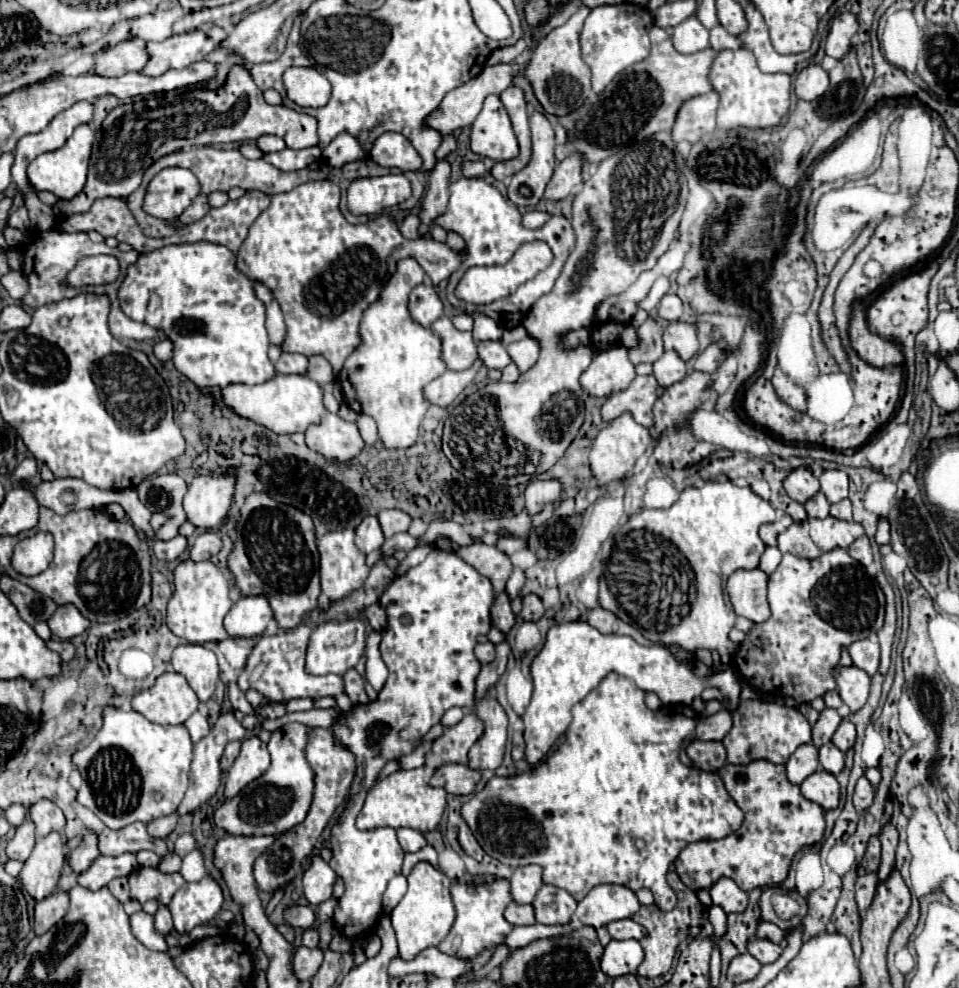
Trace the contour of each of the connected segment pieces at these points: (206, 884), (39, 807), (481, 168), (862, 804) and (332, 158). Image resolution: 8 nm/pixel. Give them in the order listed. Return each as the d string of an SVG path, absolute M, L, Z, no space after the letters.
M211 876L195 884L183 884L169 902L175 932L189 934L195 926L207 924L221 910L221 904L221 888Z
M39 800L37 804L33 804L29 808L29 818L35 824L37 838L43 838L53 830L63 832L63 826L65 826L65 816L63 816L61 808L57 804L53 804L51 800Z
M463 162L463 174L467 178L471 178L471 176L483 176L487 172L489 170L487 170L487 166L483 162Z
M863 776L859 778L857 786L855 786L855 794L853 794L853 804L855 804L855 810L859 814L863 814L871 804L873 804L873 798L875 798L875 792L869 784L869 780Z
M339 134L327 148L323 148L323 158L331 166L345 166L353 160L365 156L365 150L359 146L359 140L351 134Z

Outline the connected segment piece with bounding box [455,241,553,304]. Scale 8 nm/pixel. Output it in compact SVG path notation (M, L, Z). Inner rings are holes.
M533 241L523 244L507 264L501 266L473 266L465 272L465 276L459 280L455 294L473 304L487 304L499 298L505 298L507 294L513 294L521 284L531 280L537 272L545 269L551 264L553 253L549 246L543 241Z

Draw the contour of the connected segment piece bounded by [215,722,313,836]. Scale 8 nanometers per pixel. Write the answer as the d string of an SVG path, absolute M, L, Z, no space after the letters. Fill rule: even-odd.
M285 724L277 732L273 732L269 740L269 752L271 752L271 768L251 782L247 788L243 788L235 798L225 800L217 810L215 810L215 824L223 830L227 830L233 836L271 836L271 834L281 834L297 824L301 824L309 812L311 806L311 796L313 796L313 770L309 768L305 760L305 744L307 744L307 732L311 728L303 724Z

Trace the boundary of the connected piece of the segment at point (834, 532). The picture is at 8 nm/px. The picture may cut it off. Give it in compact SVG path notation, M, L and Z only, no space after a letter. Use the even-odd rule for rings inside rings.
M833 516L823 520L815 518L809 520L811 524L811 538L821 548L821 552L829 552L833 548L849 548L857 538L865 534L863 526L857 522L843 522Z

